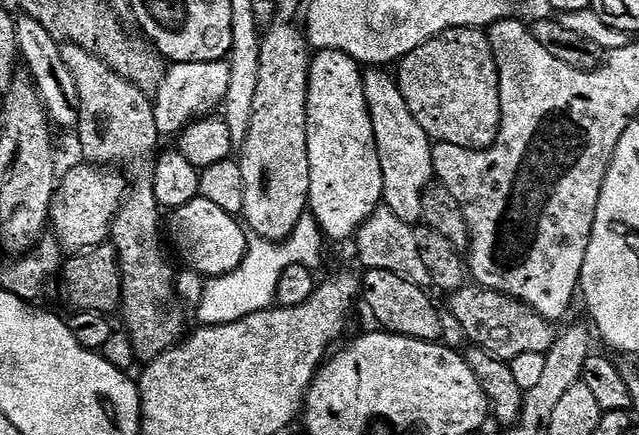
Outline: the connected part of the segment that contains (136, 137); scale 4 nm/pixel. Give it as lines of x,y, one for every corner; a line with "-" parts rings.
62,43
61,56
71,77
75,77
75,89
79,89
79,121
75,134
85,154
82,156
94,165
137,163
149,154
152,156
159,142
152,98
131,85
131,81
119,77
111,65
99,61
99,57
87,53
87,49
79,49
79,45

